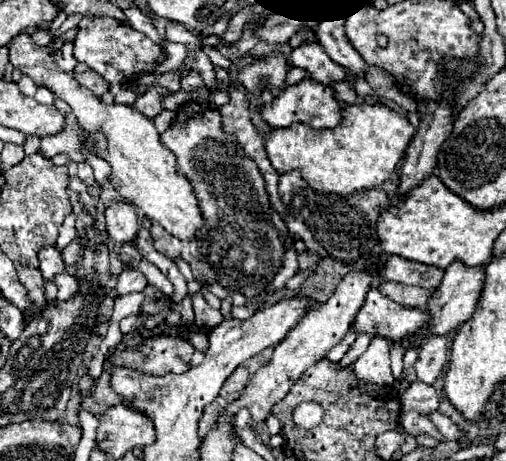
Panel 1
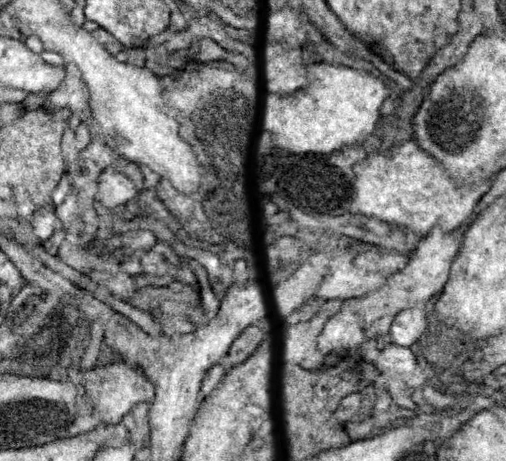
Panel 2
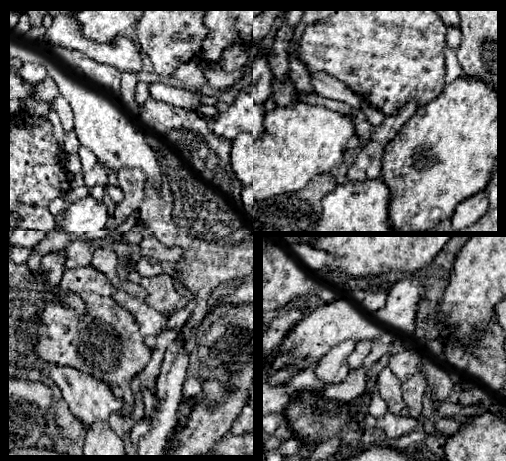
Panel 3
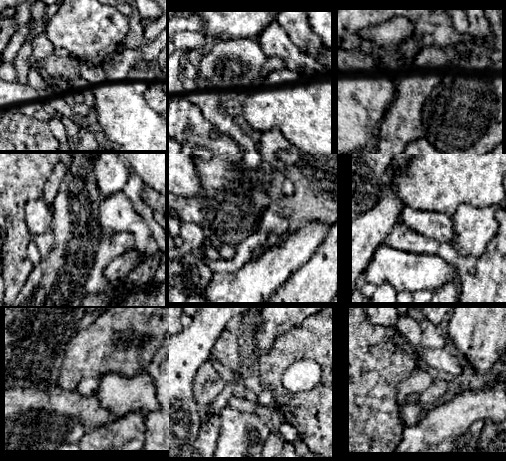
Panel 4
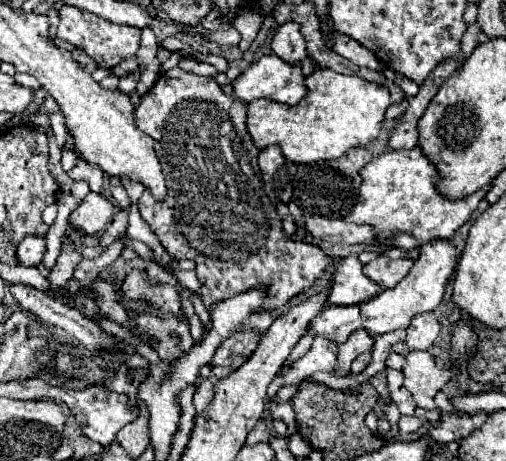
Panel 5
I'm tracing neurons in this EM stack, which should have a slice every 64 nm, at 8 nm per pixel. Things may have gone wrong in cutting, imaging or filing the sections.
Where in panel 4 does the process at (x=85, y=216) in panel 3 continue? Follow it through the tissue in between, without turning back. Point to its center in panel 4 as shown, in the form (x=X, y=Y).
(x=112, y=174)

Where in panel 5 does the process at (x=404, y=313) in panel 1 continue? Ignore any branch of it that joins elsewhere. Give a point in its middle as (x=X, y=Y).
(x=217, y=213)

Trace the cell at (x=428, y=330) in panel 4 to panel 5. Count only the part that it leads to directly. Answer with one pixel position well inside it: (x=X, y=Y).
(x=421, y=376)

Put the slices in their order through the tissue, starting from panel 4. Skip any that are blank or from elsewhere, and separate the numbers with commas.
4, 1, 2, 5, 3

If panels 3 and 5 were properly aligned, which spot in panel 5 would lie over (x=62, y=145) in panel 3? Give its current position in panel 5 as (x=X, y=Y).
(x=57, y=151)

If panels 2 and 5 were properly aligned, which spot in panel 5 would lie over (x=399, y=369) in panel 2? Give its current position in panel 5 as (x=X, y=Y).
(x=420, y=372)

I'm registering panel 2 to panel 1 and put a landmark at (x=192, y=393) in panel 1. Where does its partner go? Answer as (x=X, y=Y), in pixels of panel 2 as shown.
(x=199, y=353)

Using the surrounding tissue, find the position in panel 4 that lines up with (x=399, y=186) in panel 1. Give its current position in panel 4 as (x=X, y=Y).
(x=383, y=146)

